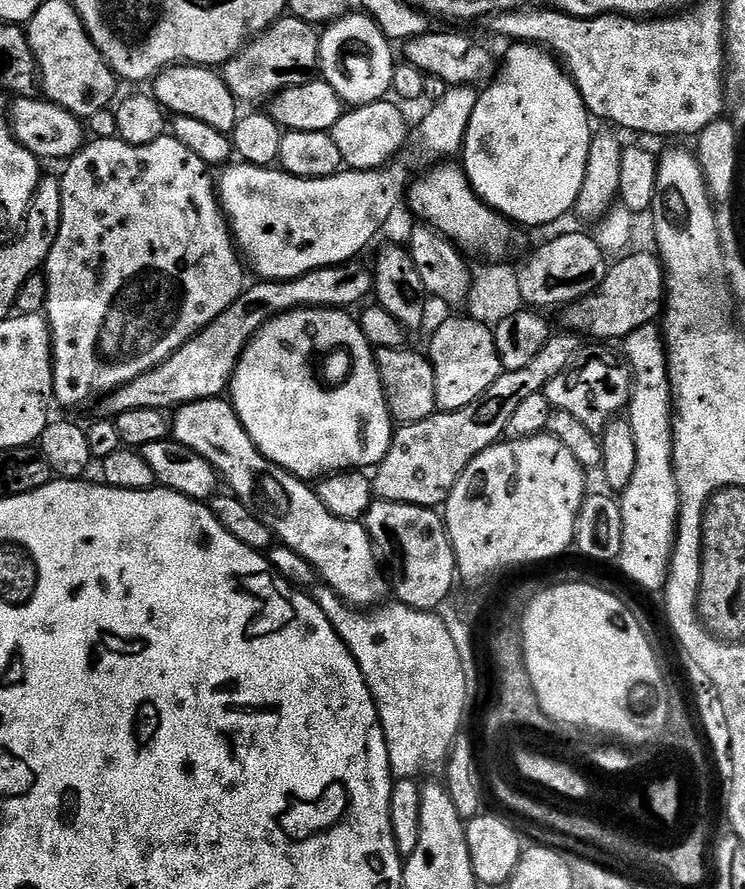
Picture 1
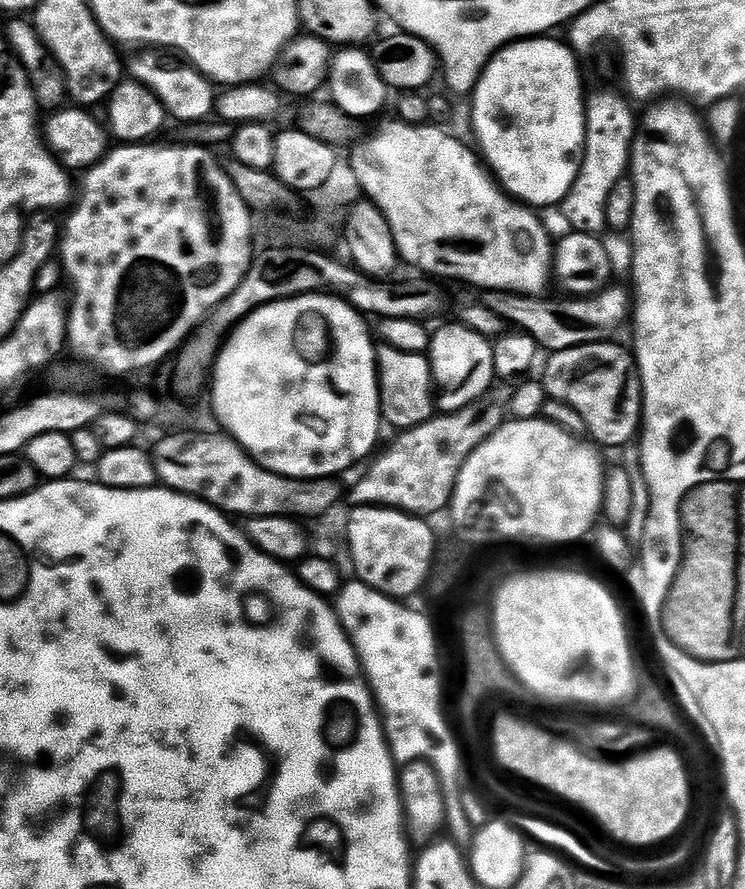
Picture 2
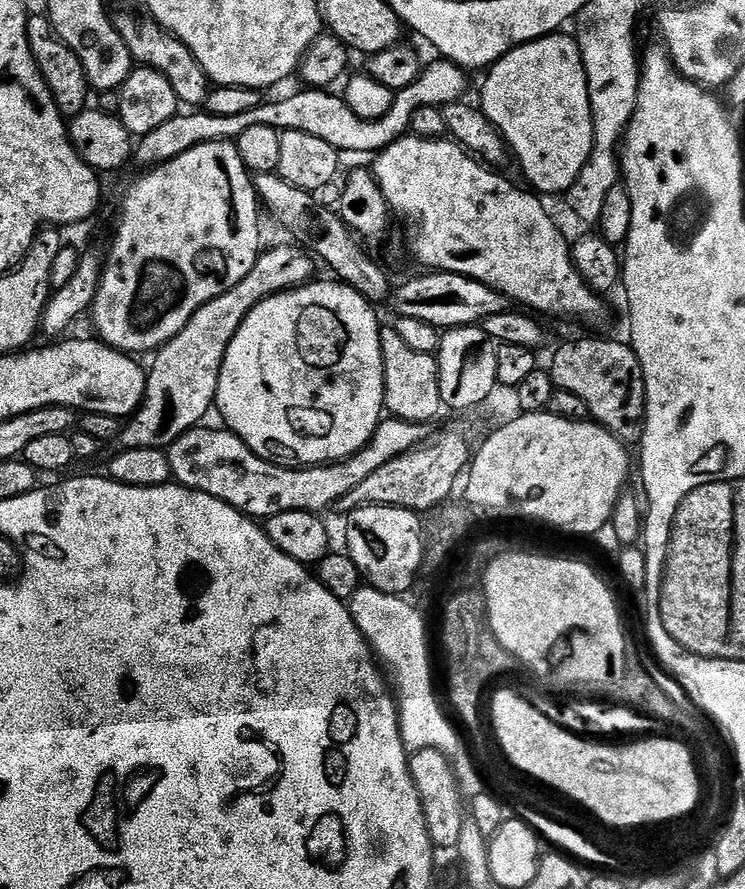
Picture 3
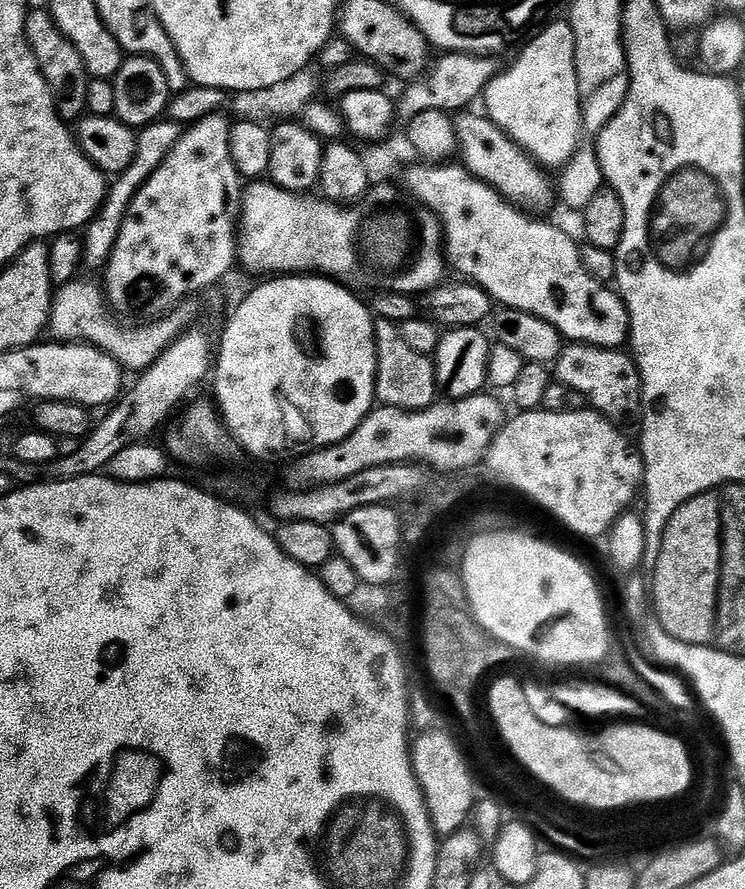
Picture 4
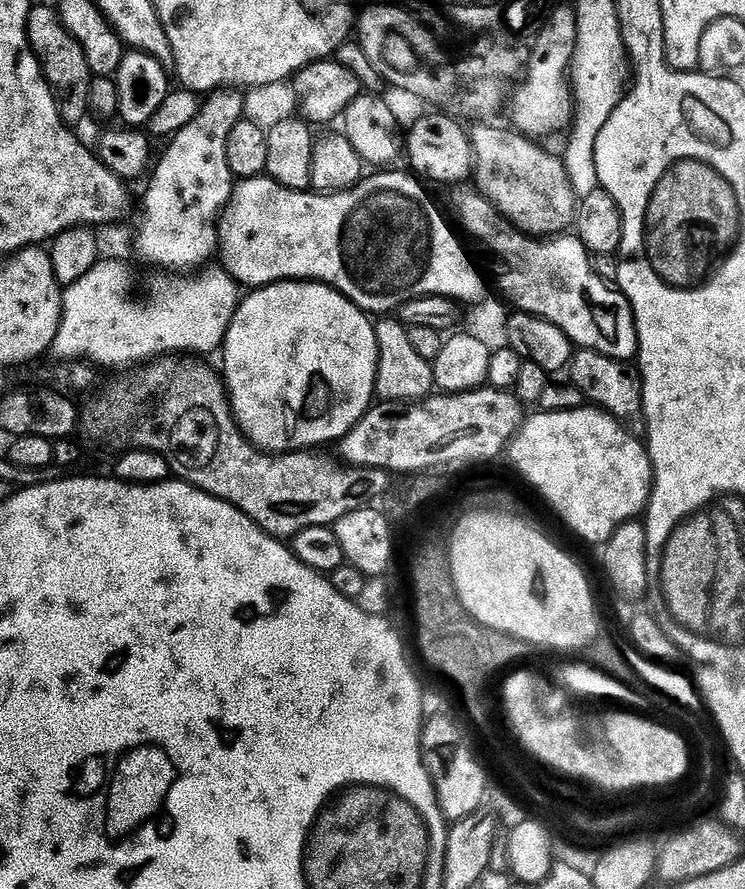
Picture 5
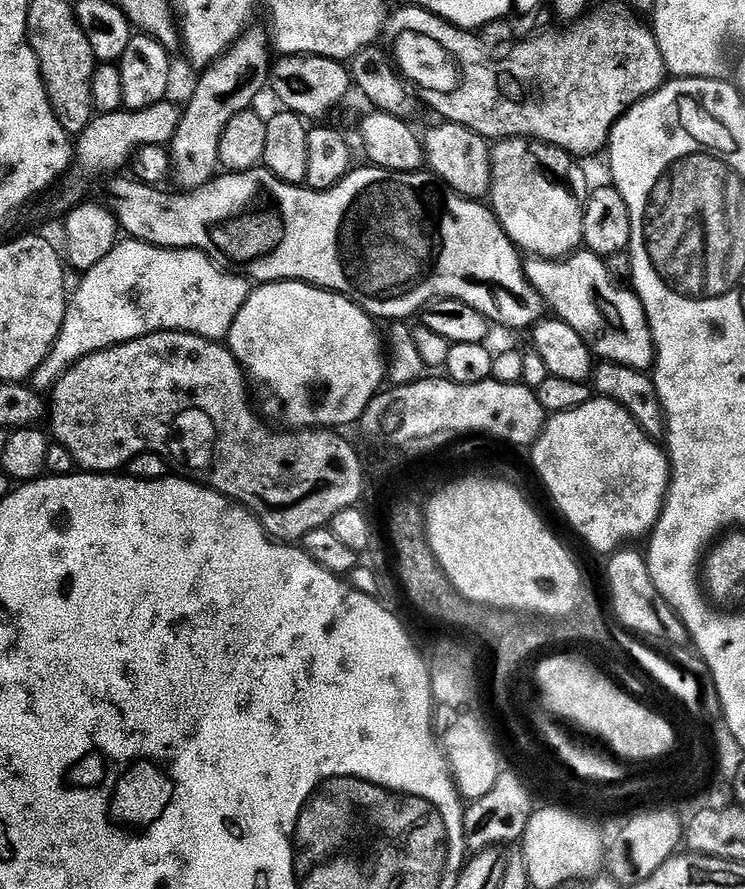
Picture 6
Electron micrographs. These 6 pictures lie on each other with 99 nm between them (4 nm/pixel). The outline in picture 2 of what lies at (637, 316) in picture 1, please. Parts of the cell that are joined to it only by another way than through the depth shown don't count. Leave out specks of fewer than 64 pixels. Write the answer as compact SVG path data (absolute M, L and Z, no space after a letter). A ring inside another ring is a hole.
M607 286L599 292L592 295L577 295L575 298L564 298L568 300L547 300L544 294L534 296L526 296L523 292L494 292L485 291L482 296L486 306L490 306L490 310L494 310L494 314L498 314L501 321L505 325L513 324L513 329L526 333L541 349L545 348L545 353L551 354L561 352L562 350L570 350L574 346L582 346L583 344L599 344L608 342L613 339L612 336L624 323L629 323L630 317L634 312L634 300L624 288L614 288Z

